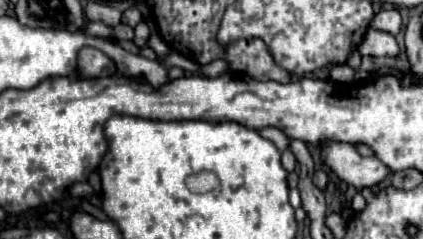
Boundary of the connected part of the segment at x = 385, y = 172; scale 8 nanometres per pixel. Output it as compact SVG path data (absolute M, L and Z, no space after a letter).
M335 142L335 146L321 146L323 160L331 170L345 180L347 184L353 184L357 190L365 186L381 184L387 176L391 176L391 168L385 166L379 158L363 158L351 144Z

